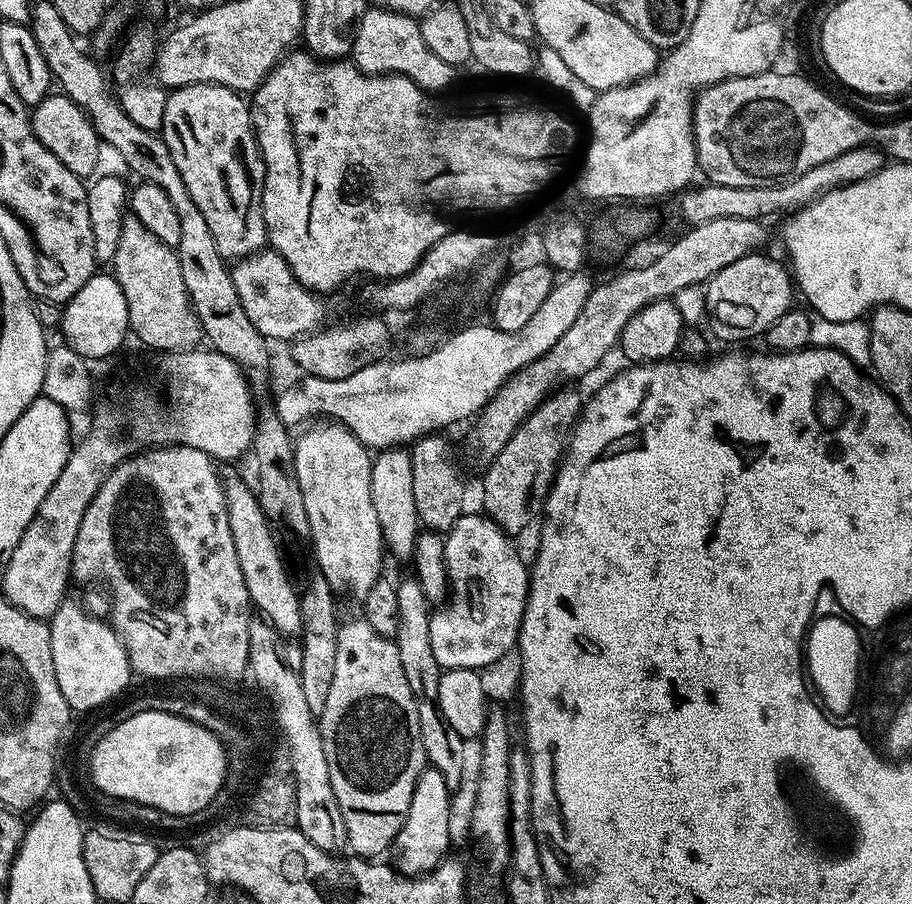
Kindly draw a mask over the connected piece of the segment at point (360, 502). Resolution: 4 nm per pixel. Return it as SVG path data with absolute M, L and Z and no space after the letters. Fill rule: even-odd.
M316 423L301 440L299 437L295 441L294 454L294 472L302 490L302 502L306 502L306 518L310 518L308 536L312 540L312 552L320 567L319 575L326 578L333 593L349 592L362 598L382 578L380 567L386 557L382 526L378 526L378 514L370 498L373 457L343 424Z

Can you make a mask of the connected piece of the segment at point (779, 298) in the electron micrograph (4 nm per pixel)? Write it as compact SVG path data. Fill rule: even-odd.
M753 254L750 256L743 256L738 258L738 262L730 262L730 266L726 266L726 270L718 270L718 274L714 274L712 279L707 281L706 289L708 293L705 294L704 300L708 303L708 312L712 315L712 328L716 331L716 336L720 340L744 340L747 336L760 336L763 337L767 333L770 326L774 326L774 322L778 322L778 318L782 318L782 314L786 314L788 309L793 307L794 300L792 300L792 292L794 296L794 280L790 275L789 269L784 268L776 260L771 260L768 256L760 256L764 254Z

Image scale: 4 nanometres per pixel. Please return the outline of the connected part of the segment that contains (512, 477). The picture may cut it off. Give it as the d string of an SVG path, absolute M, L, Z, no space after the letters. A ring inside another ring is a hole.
M557 390L547 396L514 430L510 442L483 469L485 504L483 515L495 522L505 535L516 538L543 513L544 500L552 488L556 469L572 438L578 417L582 412L582 397L576 390Z

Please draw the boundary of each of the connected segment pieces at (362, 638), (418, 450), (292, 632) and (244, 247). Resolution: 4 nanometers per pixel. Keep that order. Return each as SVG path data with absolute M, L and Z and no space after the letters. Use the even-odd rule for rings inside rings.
M363 618L345 619L338 630L338 655L334 658L334 682L330 682L330 694L326 697L326 706L322 706L322 714L318 718L322 746L326 750L326 766L330 766L330 786L334 786L334 798L338 798L338 810L342 810L342 822L346 822L346 838L351 855L356 858L380 858L389 851L398 834L402 830L402 822L406 822L406 814L410 810L410 798L414 794L414 786L424 773L426 757L422 746L422 734L418 730L418 710L416 695L410 690L410 682L406 682L406 670L402 670L402 658L398 658L398 646L395 639L378 634L374 626Z
M442 434L422 436L410 448L411 469L413 470L414 506L417 507L421 527L425 531L446 534L464 515L462 492L466 476L460 473L452 448Z
M226 471L222 479L230 518L230 532L234 534L234 548L238 553L238 564L242 566L242 578L246 578L248 599L258 609L259 615L267 620L281 637L299 637L302 626L300 592L288 577L284 556L272 537L273 525L264 515L253 485L249 481L247 484L238 473Z
M191 84L190 86L171 89L166 98L166 114L162 117L160 135L163 136L166 146L170 150L170 158L174 158L174 166L178 166L178 174L182 174L182 182L186 182L186 190L190 190L190 198L194 198L198 210L202 210L202 215L206 218L207 224L210 225L210 234L214 234L214 242L218 242L218 254L222 254L225 261L237 262L263 249L268 244L268 231L262 210L264 159L256 141L256 129L252 127L252 110L249 101L241 93L217 84Z

